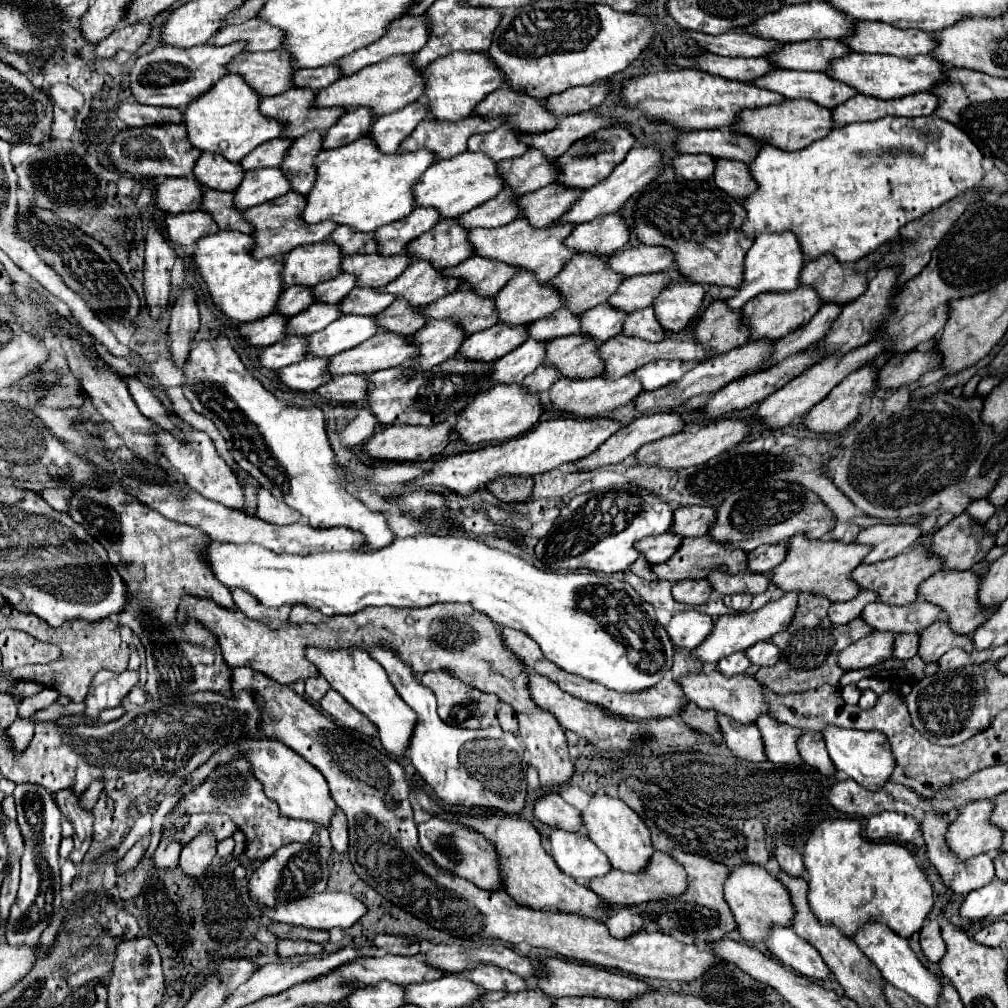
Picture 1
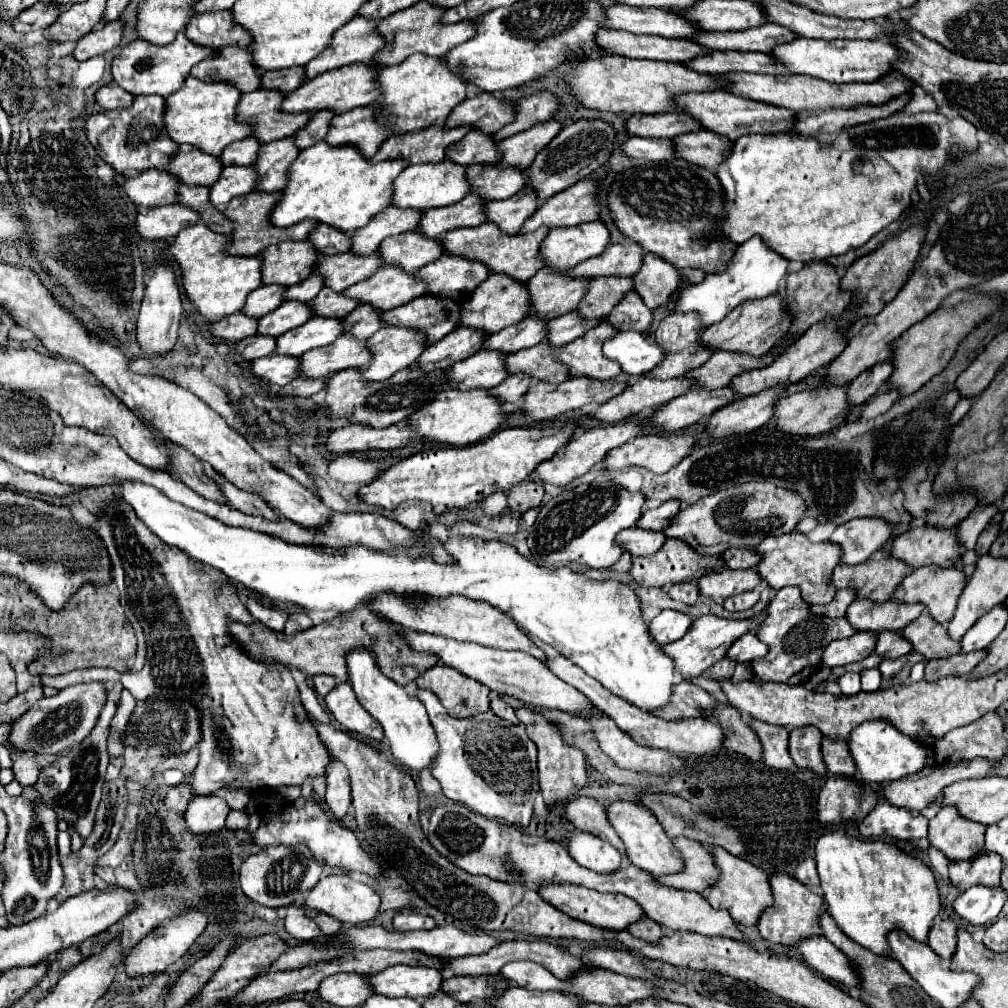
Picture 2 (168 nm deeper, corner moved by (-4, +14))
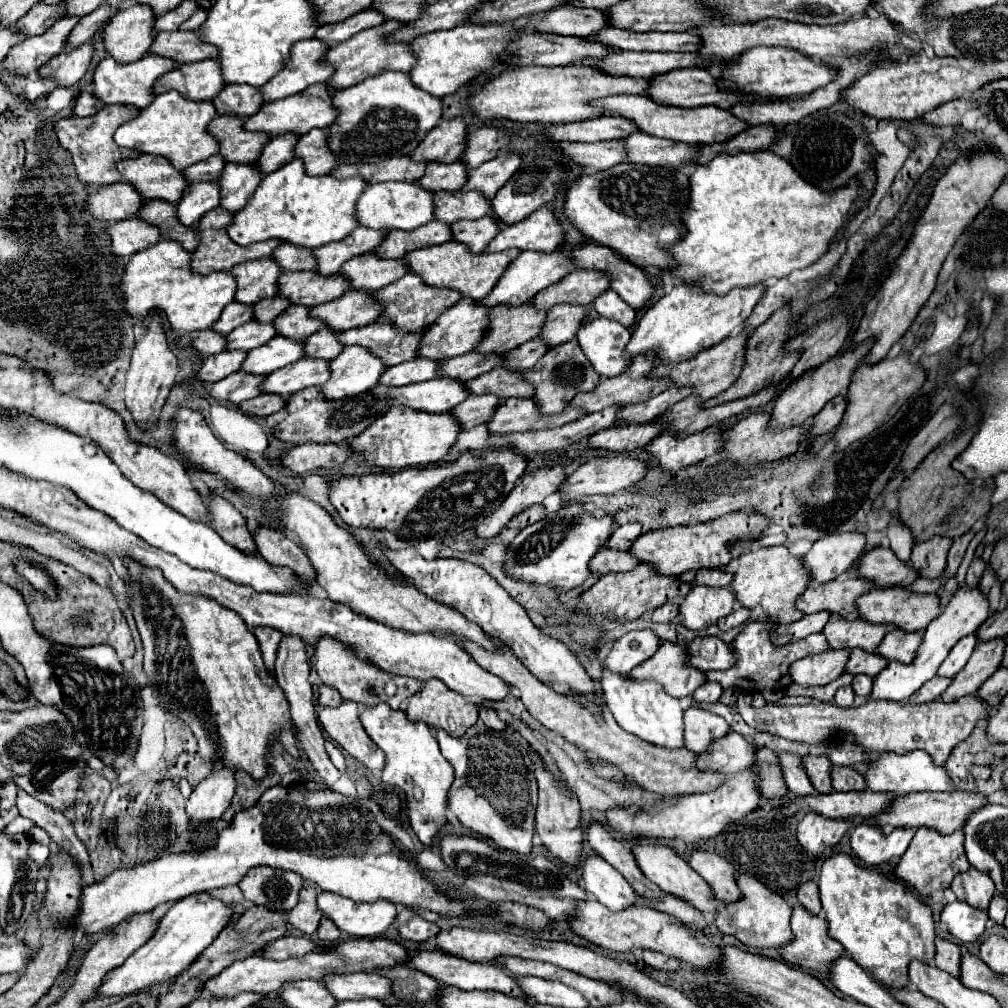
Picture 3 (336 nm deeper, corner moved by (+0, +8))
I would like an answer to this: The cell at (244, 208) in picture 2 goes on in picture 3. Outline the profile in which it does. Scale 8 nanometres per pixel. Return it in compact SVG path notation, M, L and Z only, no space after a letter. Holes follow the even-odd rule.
M215 208L211 212L207 212L207 216L203 216L203 220L199 222L197 230L199 230L199 236L201 236L201 244L199 248L193 252L193 262L191 262L191 268L199 274L209 274L209 272L215 272L215 270L231 270L233 266L241 264L241 262L247 262L247 260L259 260L259 258L265 258L265 256L271 256L273 250L283 244L281 240L265 240L265 242L259 242L259 244L249 244L249 246L239 246L235 244L229 234L227 234L227 224L233 222L233 212L227 212L225 208Z

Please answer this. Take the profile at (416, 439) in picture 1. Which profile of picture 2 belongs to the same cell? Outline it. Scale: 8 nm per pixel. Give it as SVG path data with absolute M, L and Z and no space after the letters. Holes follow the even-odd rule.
M403 422L387 426L387 428L369 428L349 424L343 428L335 428L327 440L329 454L351 454L351 452L365 452L365 450L395 450L409 442L411 428Z

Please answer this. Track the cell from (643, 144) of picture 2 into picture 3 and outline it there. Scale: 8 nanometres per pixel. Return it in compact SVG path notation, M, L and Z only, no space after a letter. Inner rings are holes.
M623 140L593 142L593 144L571 142L563 146L563 152L571 156L575 162L583 166L591 166L595 170L609 170L627 160L627 148Z

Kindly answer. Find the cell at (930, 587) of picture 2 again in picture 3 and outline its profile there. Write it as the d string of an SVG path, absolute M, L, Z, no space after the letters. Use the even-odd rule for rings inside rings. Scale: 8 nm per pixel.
M887 586L887 588L873 588L871 592L863 594L857 600L859 616L873 624L895 624L905 632L925 630L941 612L941 598L939 594L917 594L907 590L905 586Z

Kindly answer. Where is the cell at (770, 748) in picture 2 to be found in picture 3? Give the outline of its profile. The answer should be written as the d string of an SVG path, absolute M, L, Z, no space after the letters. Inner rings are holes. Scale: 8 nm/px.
M775 752L775 756L779 760L779 768L787 784L787 790L797 796L813 794L813 786L805 774L805 768L801 766L801 758L791 752Z

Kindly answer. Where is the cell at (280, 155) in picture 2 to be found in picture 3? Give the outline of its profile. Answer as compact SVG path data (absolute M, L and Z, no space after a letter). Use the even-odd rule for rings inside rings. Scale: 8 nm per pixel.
M257 162L251 164L227 164L223 170L223 178L219 178L219 186L223 188L221 206L239 212L249 198L255 194L255 188L261 184L263 172L257 168Z

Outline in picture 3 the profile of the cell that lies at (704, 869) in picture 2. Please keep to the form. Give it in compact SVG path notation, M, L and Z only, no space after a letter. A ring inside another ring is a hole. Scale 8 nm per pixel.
M693 850L687 862L711 886L711 892L719 904L739 900L741 892L735 884L735 868L725 858L715 852Z

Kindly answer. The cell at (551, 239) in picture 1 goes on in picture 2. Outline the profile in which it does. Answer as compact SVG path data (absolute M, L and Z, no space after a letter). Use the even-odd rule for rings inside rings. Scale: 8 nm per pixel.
M483 222L473 228L459 228L459 230L447 232L439 238L439 244L441 244L443 252L447 252L447 254L483 262L487 266L487 270L493 274L507 274L515 282L527 282L537 270L543 268L543 258L539 256L539 246L541 246L543 238L547 236L547 232L549 232L547 226L541 226L539 230L529 232L529 234L509 236L509 234L503 234L495 224Z

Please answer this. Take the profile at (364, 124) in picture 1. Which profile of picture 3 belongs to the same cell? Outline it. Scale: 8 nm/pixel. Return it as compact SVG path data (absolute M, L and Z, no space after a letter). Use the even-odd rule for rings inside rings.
M283 134L275 136L275 140L269 140L269 144L263 148L263 154L259 158L259 168L263 174L271 174L279 168L283 168L287 162L295 158L295 144L299 136L295 134Z

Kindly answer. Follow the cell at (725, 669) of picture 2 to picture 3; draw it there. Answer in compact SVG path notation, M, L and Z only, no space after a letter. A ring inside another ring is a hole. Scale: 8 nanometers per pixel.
M705 682L703 686L699 686L693 694L693 698L697 702L717 702L719 696L723 692L723 686L719 682Z

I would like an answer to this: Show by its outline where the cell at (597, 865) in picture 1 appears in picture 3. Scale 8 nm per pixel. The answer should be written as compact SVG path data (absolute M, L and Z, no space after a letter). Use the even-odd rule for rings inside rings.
M589 856L581 864L581 882L585 890L609 910L623 910L637 902L637 894L623 874L601 856Z

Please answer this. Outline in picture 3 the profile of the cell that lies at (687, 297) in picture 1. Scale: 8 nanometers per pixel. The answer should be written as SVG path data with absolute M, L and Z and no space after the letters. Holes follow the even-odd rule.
M587 244L573 250L573 262L577 268L603 270L611 276L611 288L631 306L643 308L655 294L655 284L645 270L629 260L623 260L615 250L599 244Z

